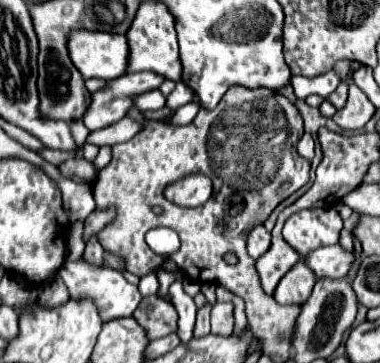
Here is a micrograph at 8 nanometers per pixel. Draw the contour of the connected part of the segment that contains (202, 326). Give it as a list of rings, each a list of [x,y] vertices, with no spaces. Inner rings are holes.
[[[210,306],[198,310],[198,322],[194,328],[194,338],[202,338],[210,332]]]

